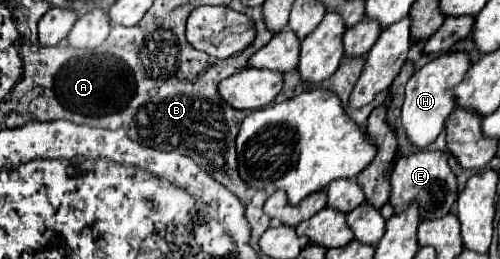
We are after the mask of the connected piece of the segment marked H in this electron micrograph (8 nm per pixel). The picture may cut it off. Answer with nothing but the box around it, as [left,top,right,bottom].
[401,53,469,149]

